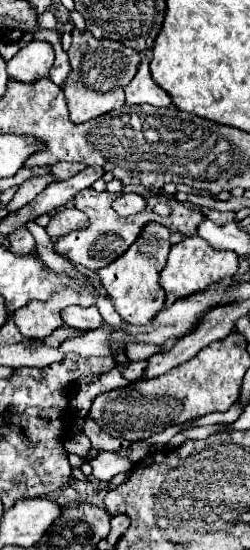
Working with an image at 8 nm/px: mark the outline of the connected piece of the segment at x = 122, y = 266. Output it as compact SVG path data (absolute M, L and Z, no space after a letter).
M147 224L137 242L121 258L117 258L115 262L97 272L107 296L115 304L115 310L129 324L143 326L151 322L163 308L165 292L159 286L159 274L167 262L167 252L171 248L169 236L171 232L165 230L161 224Z

